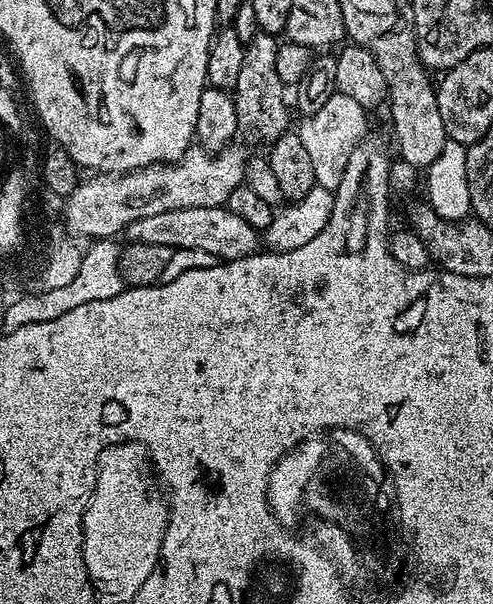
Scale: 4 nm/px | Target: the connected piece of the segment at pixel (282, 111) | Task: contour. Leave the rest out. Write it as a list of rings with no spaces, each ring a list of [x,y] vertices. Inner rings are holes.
[[[261,31],[251,41],[247,41],[244,67],[240,67],[240,75],[232,90],[239,126],[243,130],[251,129],[260,140],[266,141],[265,143],[273,143],[291,128],[290,109],[286,106],[288,89],[276,71],[279,44],[279,38],[275,34]]]

